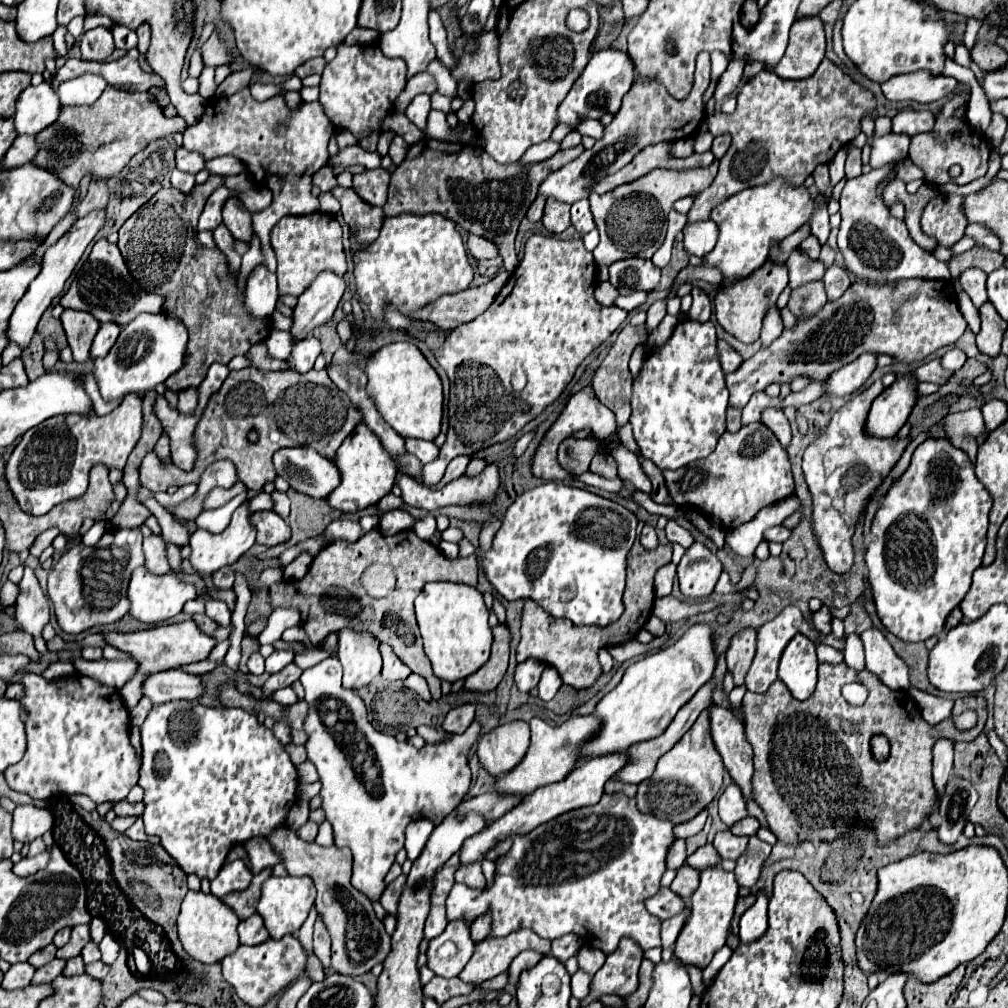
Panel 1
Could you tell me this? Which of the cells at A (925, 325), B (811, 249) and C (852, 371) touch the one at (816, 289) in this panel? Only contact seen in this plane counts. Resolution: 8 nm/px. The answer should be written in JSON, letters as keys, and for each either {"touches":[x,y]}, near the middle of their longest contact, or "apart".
{"A":{"touches":[813,312]},"B":"apart","C":"apart"}

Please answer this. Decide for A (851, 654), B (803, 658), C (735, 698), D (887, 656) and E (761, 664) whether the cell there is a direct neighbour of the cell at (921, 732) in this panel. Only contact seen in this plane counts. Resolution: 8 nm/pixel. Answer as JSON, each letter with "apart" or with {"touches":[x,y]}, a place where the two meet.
{"A":{"touches":[852,667]},"B":{"touches":[790,691]},"C":{"touches":[742,698]},"D":{"touches":[884,683]},"E":{"touches":[765,692]}}

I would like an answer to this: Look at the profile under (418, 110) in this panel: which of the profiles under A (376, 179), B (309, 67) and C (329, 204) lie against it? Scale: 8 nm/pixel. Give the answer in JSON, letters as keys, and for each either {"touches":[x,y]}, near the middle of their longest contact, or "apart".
{"A":"apart","B":"apart","C":"apart"}

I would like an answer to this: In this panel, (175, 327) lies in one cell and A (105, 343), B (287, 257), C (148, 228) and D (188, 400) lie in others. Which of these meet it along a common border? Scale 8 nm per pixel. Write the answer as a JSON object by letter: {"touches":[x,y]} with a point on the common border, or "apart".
{"A":{"touches":[111,346]},"B":"apart","C":{"touches":[186,343]},"D":"apart"}

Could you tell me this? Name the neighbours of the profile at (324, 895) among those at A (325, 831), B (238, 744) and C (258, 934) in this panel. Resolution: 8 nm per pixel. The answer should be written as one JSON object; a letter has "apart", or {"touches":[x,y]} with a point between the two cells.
{"A":{"touches":[322,845]},"B":{"touches":[276,830]},"C":"apart"}

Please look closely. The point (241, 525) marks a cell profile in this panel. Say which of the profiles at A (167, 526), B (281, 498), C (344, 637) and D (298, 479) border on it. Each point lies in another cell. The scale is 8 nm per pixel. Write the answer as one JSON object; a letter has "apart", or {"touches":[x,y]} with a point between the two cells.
{"A":{"touches":[190,537]},"B":"apart","C":"apart","D":"apart"}

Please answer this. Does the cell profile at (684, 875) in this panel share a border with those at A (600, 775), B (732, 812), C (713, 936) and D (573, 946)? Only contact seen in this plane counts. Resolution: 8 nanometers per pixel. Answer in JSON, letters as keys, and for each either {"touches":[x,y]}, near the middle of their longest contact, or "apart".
{"A":"apart","B":"apart","C":{"touches":[697,886]},"D":"apart"}

